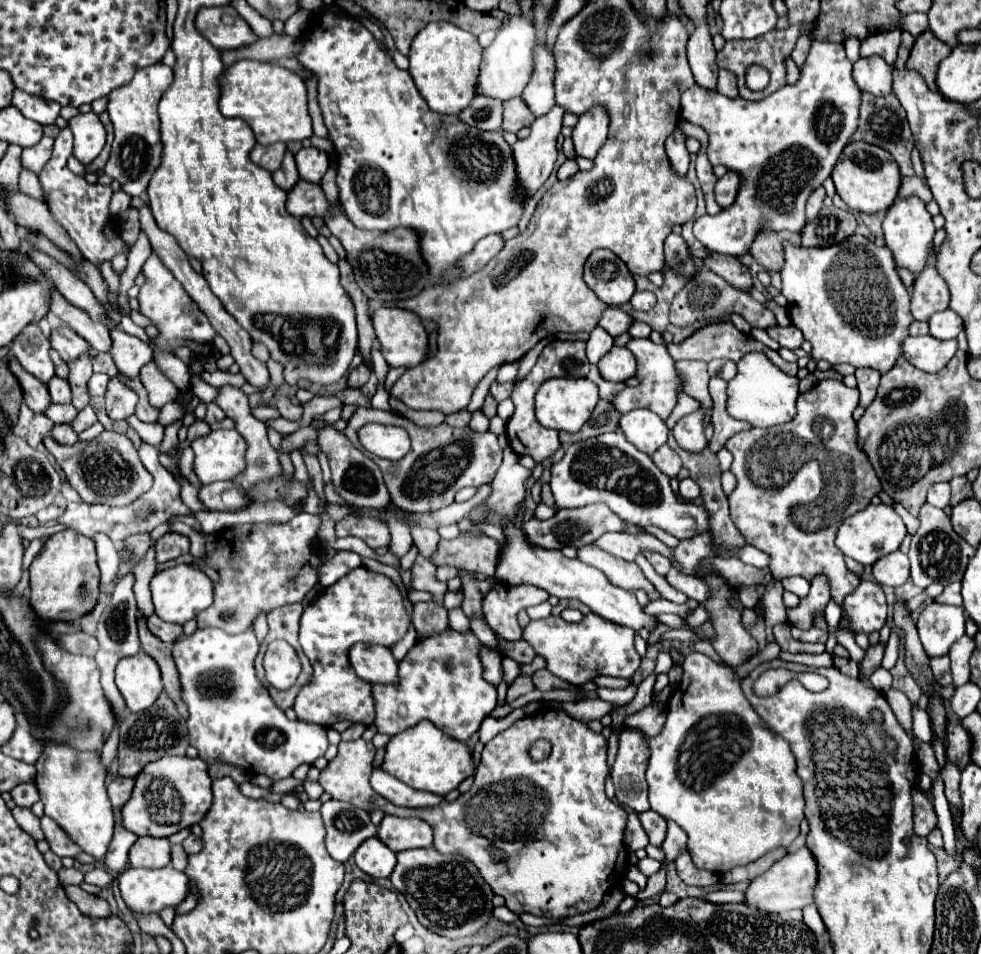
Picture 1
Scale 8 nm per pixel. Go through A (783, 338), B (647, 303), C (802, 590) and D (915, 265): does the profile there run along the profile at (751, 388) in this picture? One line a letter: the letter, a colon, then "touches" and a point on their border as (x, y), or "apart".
A: apart
B: apart
C: apart
D: apart

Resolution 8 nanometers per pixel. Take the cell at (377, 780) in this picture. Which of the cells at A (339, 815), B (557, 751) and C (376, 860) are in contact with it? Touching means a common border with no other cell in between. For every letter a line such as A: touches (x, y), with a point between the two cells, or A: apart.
A: apart
B: touches (392, 802)
C: apart

